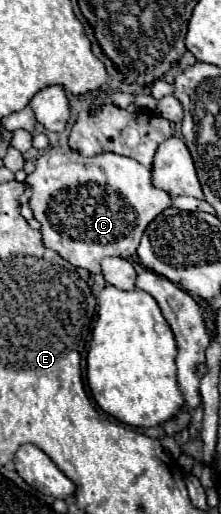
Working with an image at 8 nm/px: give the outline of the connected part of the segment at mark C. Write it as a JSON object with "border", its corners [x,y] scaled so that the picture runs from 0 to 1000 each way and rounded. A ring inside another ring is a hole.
{"border":[[[217,288],[163,311],[163,327],[118,342],[109,362],[145,366],[127,397],[154,412],[154,424],[190,436],[181,455],[199,479],[271,494],[335,521],[380,521],[407,533],[452,529],[452,510],[480,498],[597,502],[661,440],[769,401],[769,381],[679,358],[679,327],[507,296],[443,300],[434,307],[380,307],[317,288]],[[416,358],[471,362],[480,370],[416,370]]]}

